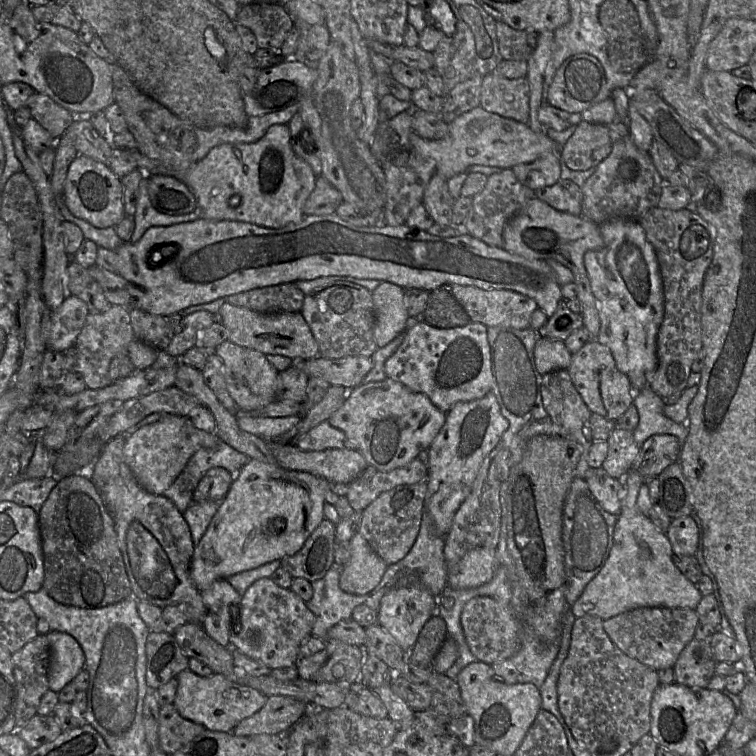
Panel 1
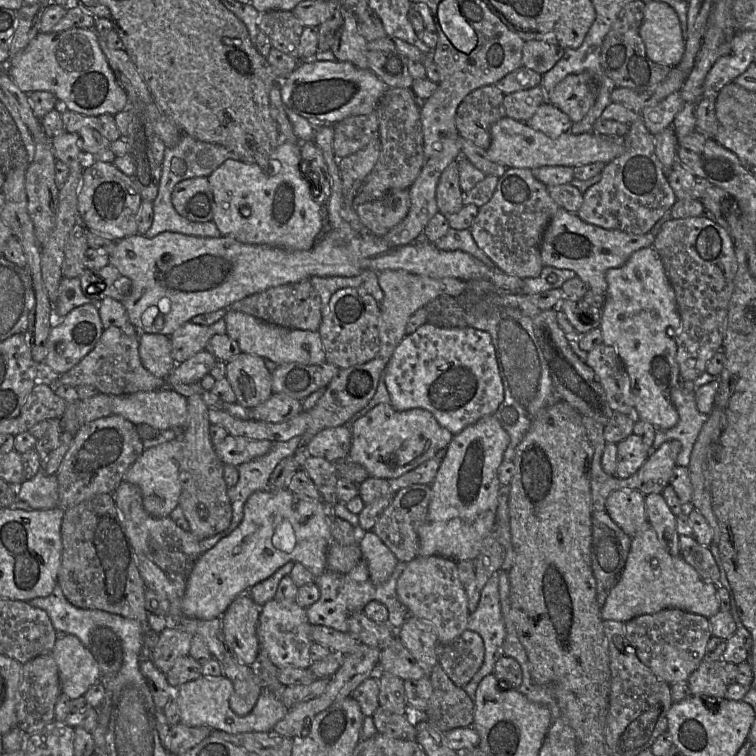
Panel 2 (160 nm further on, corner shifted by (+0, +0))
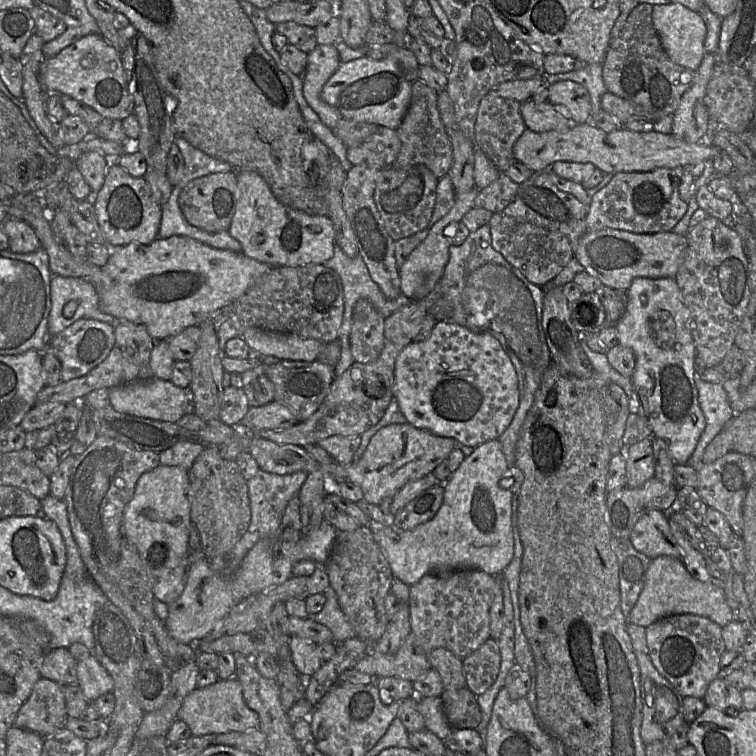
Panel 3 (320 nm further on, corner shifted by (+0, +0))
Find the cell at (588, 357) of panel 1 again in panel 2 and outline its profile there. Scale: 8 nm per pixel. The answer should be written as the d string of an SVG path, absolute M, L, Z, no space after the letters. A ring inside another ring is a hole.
M601 344L588 352L585 363L591 367L602 385L614 412L635 414L635 399L625 366L611 346Z

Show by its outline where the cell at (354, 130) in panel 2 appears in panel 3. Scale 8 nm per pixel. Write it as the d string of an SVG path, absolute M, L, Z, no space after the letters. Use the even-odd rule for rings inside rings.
M381 126L357 147L347 148L346 157L352 165L367 165L378 169L389 167L401 147L396 129Z

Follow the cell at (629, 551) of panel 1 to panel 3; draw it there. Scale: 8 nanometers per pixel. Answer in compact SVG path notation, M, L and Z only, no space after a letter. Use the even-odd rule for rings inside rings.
M659 556L651 560L644 587L632 610L628 623L644 626L655 621L678 614L704 616L724 627L734 620L734 611L729 607L723 586L716 581L702 582L692 577L682 561L670 556Z

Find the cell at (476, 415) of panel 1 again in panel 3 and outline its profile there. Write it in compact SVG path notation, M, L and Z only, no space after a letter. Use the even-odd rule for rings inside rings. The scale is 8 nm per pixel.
M500 440L487 441L475 447L452 476L443 483L443 503L432 519L410 530L402 530L391 523L373 528L374 539L386 557L394 577L411 586L429 573L477 569L502 579L502 573L514 555L513 492L500 486L500 480L508 476L509 466Z

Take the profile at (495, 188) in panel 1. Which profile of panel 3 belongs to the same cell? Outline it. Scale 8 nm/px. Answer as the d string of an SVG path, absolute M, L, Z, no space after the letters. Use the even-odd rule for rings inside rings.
M547 171L534 172L519 189L513 202L501 212L493 213L488 225L491 244L513 267L517 268L531 283L548 287L549 283L574 258L579 239L588 231L586 216L589 206L572 194L559 190L551 181Z

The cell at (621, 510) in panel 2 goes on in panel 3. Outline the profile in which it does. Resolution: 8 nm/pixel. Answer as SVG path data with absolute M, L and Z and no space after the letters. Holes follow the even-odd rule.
M651 509L639 518L629 540L636 550L650 559L659 556L680 558L669 516L658 509Z

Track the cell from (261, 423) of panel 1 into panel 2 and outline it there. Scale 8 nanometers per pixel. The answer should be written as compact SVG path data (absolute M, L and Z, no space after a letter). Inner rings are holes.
M300 436L285 442L273 442L267 454L237 466L238 482L227 491L233 511L231 523L227 530L200 541L203 552L211 549L239 525L243 518L244 505L249 496L257 491L269 491L269 479L276 466L282 459L293 456L299 447Z

